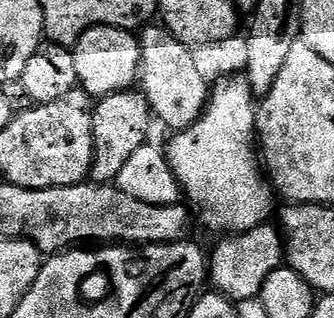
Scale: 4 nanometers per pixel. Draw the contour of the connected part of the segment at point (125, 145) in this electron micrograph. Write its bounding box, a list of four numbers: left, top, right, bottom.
[91,89,150,184]

